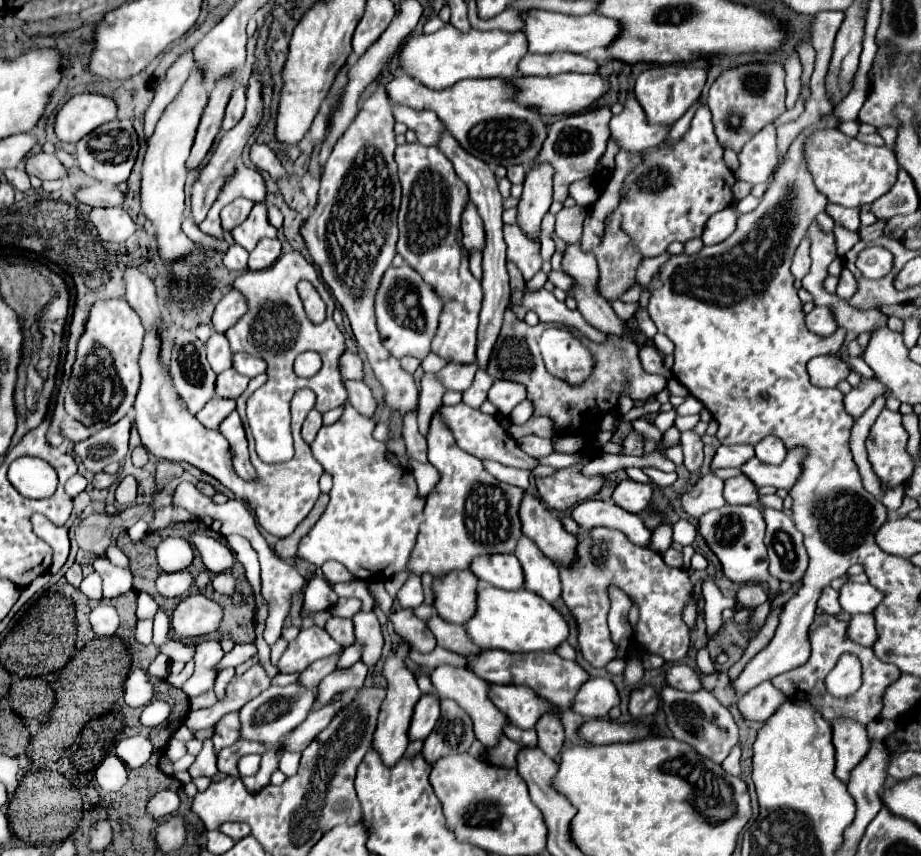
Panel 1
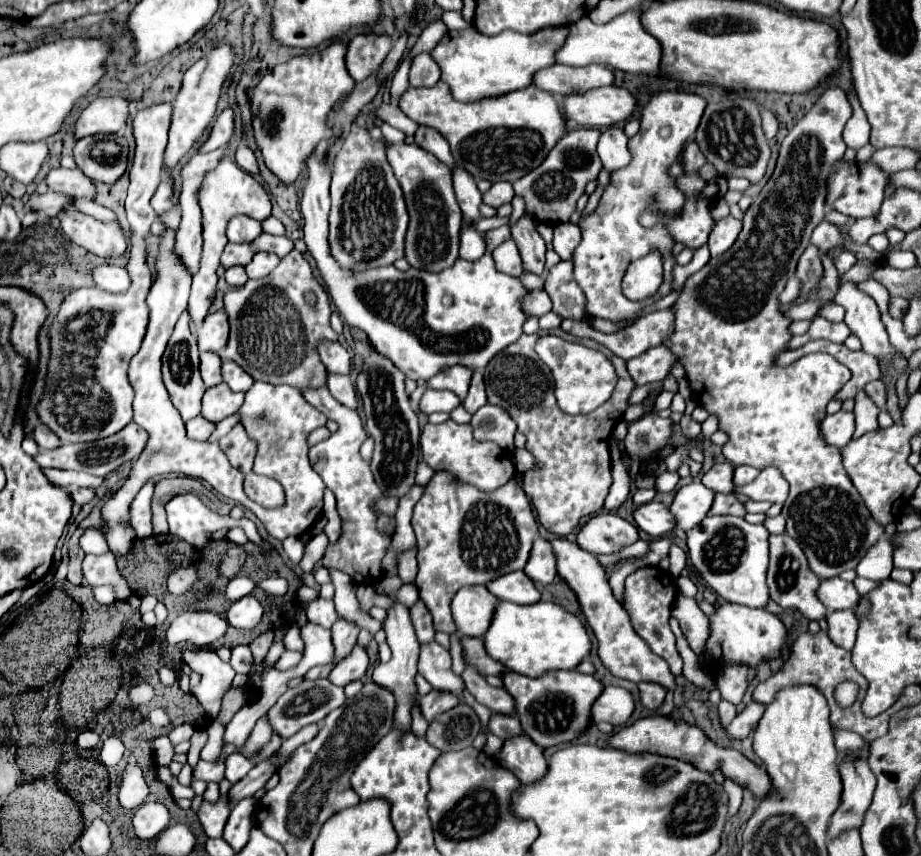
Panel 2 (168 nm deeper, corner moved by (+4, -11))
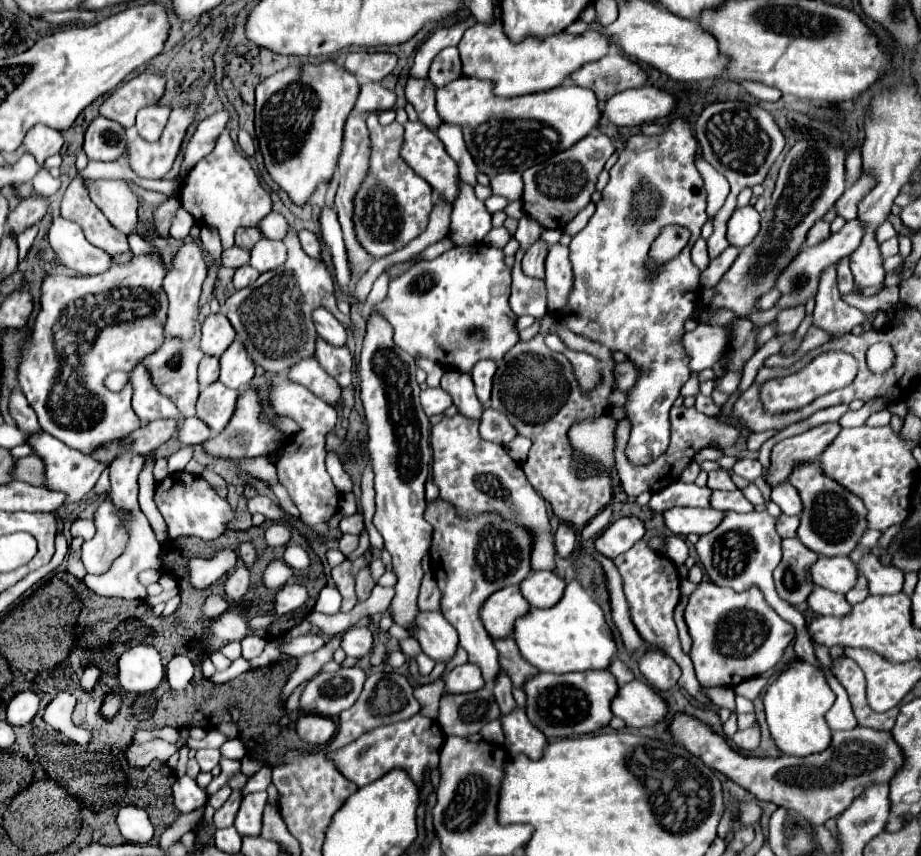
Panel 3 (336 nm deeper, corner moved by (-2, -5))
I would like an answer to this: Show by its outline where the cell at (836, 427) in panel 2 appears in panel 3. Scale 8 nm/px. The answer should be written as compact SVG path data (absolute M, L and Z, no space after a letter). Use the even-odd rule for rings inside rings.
M822 423L800 435L794 435L794 437L788 437L776 443L772 449L772 457L770 457L768 483L774 485L778 481L780 483L786 481L790 469L796 463L816 461L820 453L826 449L826 445L836 439L840 429L842 429L840 423Z

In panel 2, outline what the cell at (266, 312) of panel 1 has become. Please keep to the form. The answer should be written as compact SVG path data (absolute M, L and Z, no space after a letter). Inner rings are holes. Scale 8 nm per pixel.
M300 251L282 257L278 267L264 279L250 279L246 285L224 295L224 311L230 323L228 345L220 351L222 359L230 359L246 369L256 381L292 387L326 385L326 367L318 359L318 339L338 339L330 327L330 297L314 279L312 269ZM314 293L316 303L308 305L304 295Z

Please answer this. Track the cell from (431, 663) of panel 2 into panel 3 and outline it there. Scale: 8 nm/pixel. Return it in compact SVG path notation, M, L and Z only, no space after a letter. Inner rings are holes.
M420 613L416 617L416 639L422 651L436 663L452 661L458 647L458 635L454 627L442 617L442 613Z

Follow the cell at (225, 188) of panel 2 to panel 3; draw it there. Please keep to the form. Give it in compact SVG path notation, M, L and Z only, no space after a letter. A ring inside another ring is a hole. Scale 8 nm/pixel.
M228 131L220 135L214 151L200 159L190 175L182 183L180 205L196 219L200 225L212 225L220 233L222 247L228 249L234 245L234 231L242 225L258 225L270 211L272 199L270 193L260 185L248 159L236 149Z

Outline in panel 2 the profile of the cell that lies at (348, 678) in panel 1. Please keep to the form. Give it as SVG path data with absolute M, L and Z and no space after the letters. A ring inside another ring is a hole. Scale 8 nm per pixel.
M356 645L346 657L340 659L336 669L330 673L330 681L344 687L350 681L360 679L366 673L366 667L368 667L368 653L364 651L364 647Z

